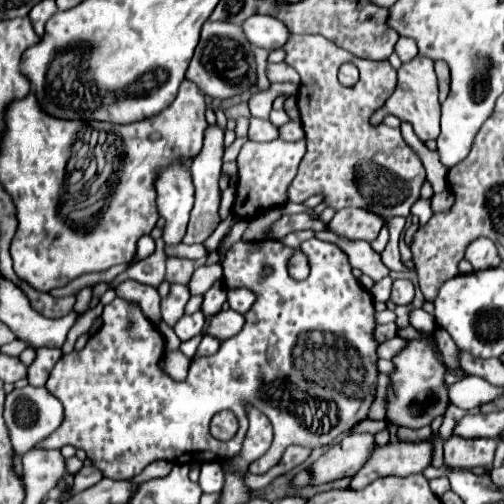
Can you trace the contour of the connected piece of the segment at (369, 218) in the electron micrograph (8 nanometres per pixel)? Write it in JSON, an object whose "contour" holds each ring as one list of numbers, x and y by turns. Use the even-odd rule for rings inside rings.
{"contour":[[342,208,330,222,330,230,346,236,350,240,366,240,372,242,380,228,384,226,384,218,362,208]]}

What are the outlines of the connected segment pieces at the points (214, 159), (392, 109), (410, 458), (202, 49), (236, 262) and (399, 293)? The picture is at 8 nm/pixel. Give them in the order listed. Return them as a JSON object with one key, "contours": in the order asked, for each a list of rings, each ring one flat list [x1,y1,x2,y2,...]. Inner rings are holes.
{"contours":[[[212,124,204,130,202,150,192,158,192,166,190,166,194,186,196,186,196,202,194,202,192,212,190,212,190,222,188,222,188,230,182,238,182,244,202,244,214,232,214,228,220,224,220,216,218,216,218,206,220,206,218,180,220,180,222,156,224,156,224,130,218,124]],[[422,54,412,58,410,62,402,64,398,68,398,84,392,96,384,102,382,110,386,114,392,114,400,118,402,122,410,122,416,136,426,142,426,140,436,140,438,130,440,130,440,102,438,102,438,82,434,70,434,61]],[[394,442,374,446,370,458,352,476,350,488,362,490,380,476,410,476,420,474,432,460,430,442]],[[206,22,202,26,200,42,186,70,186,78,192,80,204,94,212,98,230,98,242,92,252,92,256,80,256,62,250,42,242,38,242,28,230,22]],[[312,238,302,242,300,248,310,260,310,276,302,282,288,276,288,258,292,256,292,248,284,246,280,240,238,240,226,250,222,258,226,286,250,288,258,294,258,298,246,314,244,328,236,336,224,340,216,354,194,358,184,382,176,382,160,370,158,360,165,349,165,342,158,328,142,314,140,306,114,298,108,306,104,306,102,328,90,336,82,350,64,354,52,368,46,388,62,402,64,420,36,446,42,450,60,450,70,444,76,450,84,450,106,478,130,480,154,460,200,464,237,456,249,427,245,404,250,403,266,414,274,426,274,442,270,450,248,466,250,474,266,474,278,464,290,444,324,448,340,434,348,432,354,424,368,416,376,392,378,344,372,338,372,330,376,326,372,294,352,276,348,256,336,244],[264,266,272,268,272,274,266,278,262,278],[234,368,242,370,240,378,232,378],[222,410,231,410,239,422,237,434,226,442,215,439,208,430,212,416]],[[396,280,392,286,390,300,394,304,410,304,414,298,414,286,410,280]]]}

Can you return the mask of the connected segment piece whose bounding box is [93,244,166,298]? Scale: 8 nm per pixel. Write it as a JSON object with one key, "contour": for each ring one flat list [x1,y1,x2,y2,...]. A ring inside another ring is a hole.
{"contour":[[158,244,158,250,148,260,142,260,142,262,130,266,128,270,120,273,113,281,109,283,100,282,94,285,93,296,100,298,108,289,115,288,127,279,158,288,160,282,164,280,164,272,166,272,166,256,164,256,162,248,164,248,164,244]]}

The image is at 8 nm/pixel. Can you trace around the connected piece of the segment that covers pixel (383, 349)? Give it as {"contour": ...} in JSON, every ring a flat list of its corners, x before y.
{"contour":[[390,338,390,340,386,340,386,342,382,342,378,346,378,358,392,360,404,346,406,346,406,340,402,340,402,338]]}

